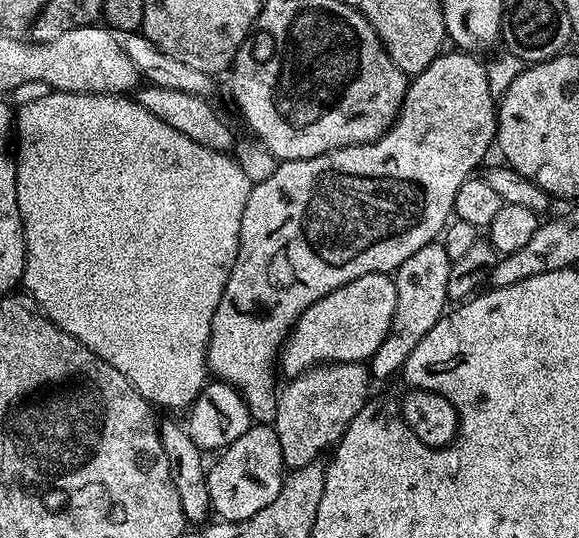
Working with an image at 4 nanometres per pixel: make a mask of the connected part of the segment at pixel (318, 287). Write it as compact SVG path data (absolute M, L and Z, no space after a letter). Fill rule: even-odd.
M446 51L435 57L431 66L427 66L427 70L423 70L418 76L409 80L409 88L405 91L405 101L401 103L397 120L378 140L372 140L370 144L356 144L339 150L331 150L327 154L319 154L319 158L282 160L276 165L278 168L270 176L263 177L258 184L256 181L250 187L247 206L243 210L241 229L239 230L239 250L231 274L227 278L223 298L219 298L219 306L215 310L215 318L211 322L205 363L208 371L216 379L233 385L243 393L245 402L249 405L250 417L254 421L257 421L260 416L265 416L267 412L275 412L277 409L279 357L285 337L293 329L294 324L303 314L303 310L307 310L307 306L319 302L319 298L339 290L339 286L343 286L363 274L396 273L397 267L403 262L407 262L407 258L411 258L411 254L415 254L415 250L423 250L423 246L434 243L444 233L445 225L453 216L453 203L459 186L482 167L481 159L488 154L489 148L491 152L494 147L497 135L498 105L495 103L495 93L491 90L491 86L487 86L485 64L477 61L475 57L469 56L473 54L468 51L452 51Z

